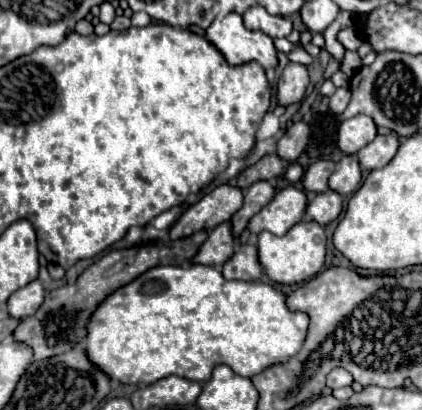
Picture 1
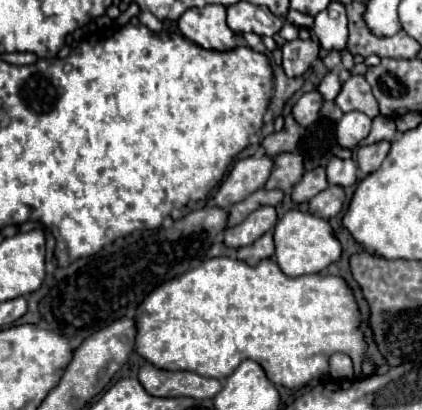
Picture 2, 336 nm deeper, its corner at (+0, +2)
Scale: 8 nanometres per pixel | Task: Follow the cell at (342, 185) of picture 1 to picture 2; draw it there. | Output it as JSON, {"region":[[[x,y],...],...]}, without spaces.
{"region":[[[331,158],[327,164],[327,180],[329,184],[337,184],[343,188],[353,186],[357,182],[357,162],[351,158]]]}

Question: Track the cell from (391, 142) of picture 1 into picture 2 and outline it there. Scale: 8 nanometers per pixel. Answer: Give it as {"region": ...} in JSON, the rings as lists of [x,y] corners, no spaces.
{"region":[[[377,142],[377,144],[371,144],[371,146],[361,146],[357,150],[359,170],[365,176],[371,174],[373,170],[377,170],[381,166],[381,162],[385,160],[385,156],[389,154],[389,146],[391,146],[391,142]]]}

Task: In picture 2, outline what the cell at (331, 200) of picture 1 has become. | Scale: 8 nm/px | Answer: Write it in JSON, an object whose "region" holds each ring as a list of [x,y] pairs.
{"region":[[[329,186],[327,190],[319,192],[311,202],[309,202],[309,212],[319,218],[333,218],[341,212],[345,200],[345,192],[341,186]]]}

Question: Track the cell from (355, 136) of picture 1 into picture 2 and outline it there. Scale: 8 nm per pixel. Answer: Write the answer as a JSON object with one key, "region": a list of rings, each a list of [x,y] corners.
{"region":[[[347,112],[339,126],[339,144],[343,148],[355,148],[371,130],[371,118],[363,112]]]}

